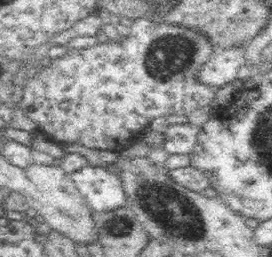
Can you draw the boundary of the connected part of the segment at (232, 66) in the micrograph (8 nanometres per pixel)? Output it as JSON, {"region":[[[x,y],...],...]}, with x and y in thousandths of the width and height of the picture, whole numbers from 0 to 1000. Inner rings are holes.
{"region":[[[879,171],[857,175],[849,187],[835,191],[809,187],[813,210],[779,218],[776,233],[768,233],[761,249],[750,249],[746,265],[739,265],[739,288],[732,288],[750,327],[776,327],[790,339],[820,342],[827,331],[849,327],[857,315],[871,311],[879,272],[886,272],[893,257],[912,257],[915,237],[864,202],[864,179],[879,179]]]}

